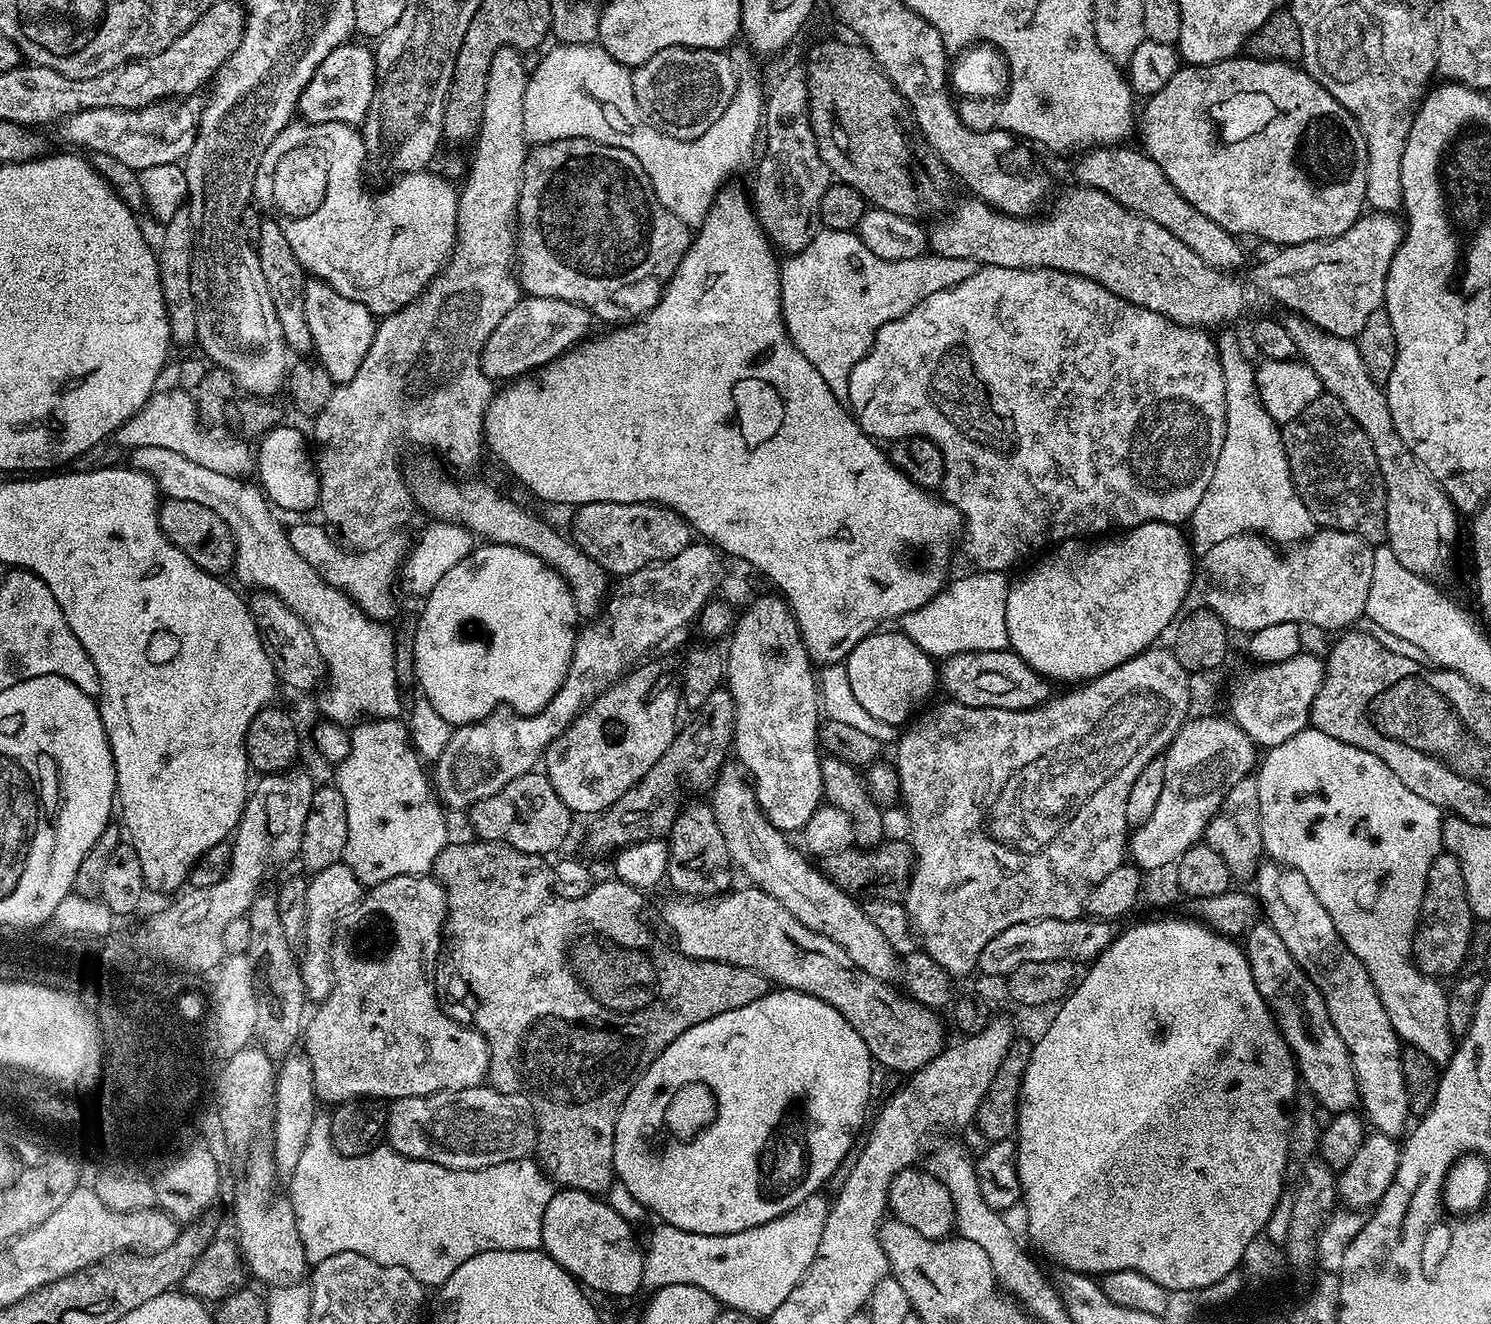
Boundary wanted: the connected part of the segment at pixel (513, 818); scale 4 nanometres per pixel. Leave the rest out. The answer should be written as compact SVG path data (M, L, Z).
M533 770L514 778L498 794L490 794L486 798L475 801L471 805L473 808L468 812L468 820L472 823L472 828L477 832L481 841L494 840L501 844L509 844L512 848L517 848L520 852L528 852L532 856L544 856L552 852L568 836L568 831L572 828L573 813L568 811L566 802L558 798L554 786L548 781L547 775L543 771Z

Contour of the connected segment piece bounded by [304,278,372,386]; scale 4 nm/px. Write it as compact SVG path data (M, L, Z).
M315 278L307 281L304 290L306 320L310 325L311 341L320 355L322 365L333 385L349 384L352 364L362 366L360 357L362 346L371 346L369 340L360 340L360 304L334 290L323 280Z

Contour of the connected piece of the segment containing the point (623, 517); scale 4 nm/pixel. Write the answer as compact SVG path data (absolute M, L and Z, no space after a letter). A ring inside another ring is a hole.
M590 502L579 505L573 512L576 513L572 516L571 539L613 577L643 573L682 554L694 540L694 533L684 517L661 504Z

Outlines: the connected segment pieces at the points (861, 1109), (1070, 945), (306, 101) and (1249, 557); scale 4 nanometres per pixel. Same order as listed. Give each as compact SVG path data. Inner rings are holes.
M770 990L765 996L759 996L754 1002L750 1002L750 1006L738 1006L738 1010L726 1010L726 1014L718 1014L714 1018L710 1018L706 1022L698 1022L698 1026L690 1026L690 1030L686 1030L686 1034L682 1034L674 1042L670 1042L670 1046L666 1046L666 1050L662 1050L662 1054L658 1059L648 1067L648 1073L634 1086L634 1090L630 1090L630 1094L626 1098L626 1102L620 1111L620 1117L616 1123L616 1137L614 1138L614 1166L616 1167L616 1179L626 1190L630 1190L630 1194L634 1194L634 1198L638 1198L638 1202L642 1202L642 1206L647 1208L653 1217L661 1216L659 1219L665 1224L672 1224L676 1228L681 1228L687 1232L694 1234L710 1234L711 1236L721 1236L722 1234L732 1234L734 1232L747 1232L749 1230L763 1229L763 1224L771 1225L778 1217L783 1216L785 1212L791 1212L800 1204L800 1194L790 1197L786 1202L775 1204L774 1202L766 1202L760 1200L760 1192L756 1189L756 1152L760 1152L760 1144L764 1144L764 1136L768 1136L768 1131L772 1129L772 1124L776 1124L776 1120L780 1120L780 1112L784 1112L784 1107L789 1102L802 1102L808 1107L808 1123L810 1127L810 1138L814 1142L814 1170L810 1174L812 1184L810 1190L813 1194L819 1193L823 1188L823 1184L835 1174L840 1168L840 1163L848 1156L848 1151L856 1144L856 1135L860 1132L860 1127L864 1124L864 1115L868 1112L868 1099L872 1096L872 1068L874 1069L874 1061L870 1050L866 1046L866 1042L862 1042L862 1038L858 1034L858 1030L854 1030L854 1026L850 1026L850 1022L846 1022L846 1018L838 1010L834 1010L834 1006L830 1006L826 1002L822 1002L818 998L814 998L805 992L794 992L791 990Z
M1045 916L1042 920L1031 920L1010 926L998 934L986 946L980 955L979 971L984 971L988 976L1007 974L1022 962L1050 962L1051 960L1079 960L1095 961L1104 951L1111 947L1114 941L1113 926L1108 922L1101 922L1096 918L1077 918L1075 920L1059 920Z
M344 43L333 50L318 66L316 73L301 94L299 111L313 122L341 120L344 124L363 125L364 115L368 112L378 87L376 69L369 64L368 53L371 49L363 43L356 48L350 48Z
M1249 530L1240 533L1239 536L1231 536L1226 538L1226 542L1218 542L1218 546L1210 546L1210 550L1206 550L1206 554L1199 557L1198 567L1194 572L1194 584L1198 589L1200 587L1200 596L1205 605L1211 608L1224 620L1229 629L1237 628L1240 632L1251 634L1262 630L1266 626L1274 626L1277 622L1294 622L1301 626L1313 624L1316 628L1340 628L1339 630L1348 630L1353 627L1352 624L1356 619L1364 616L1364 607L1366 606L1366 598L1370 594L1370 582L1374 578L1374 548L1368 544L1361 536L1355 536L1352 532L1334 532L1331 530L1316 530L1303 542L1297 543L1288 553L1283 556L1275 543L1269 542L1263 535L1257 534L1255 531ZM1228 591L1236 592L1233 596L1228 596Z

